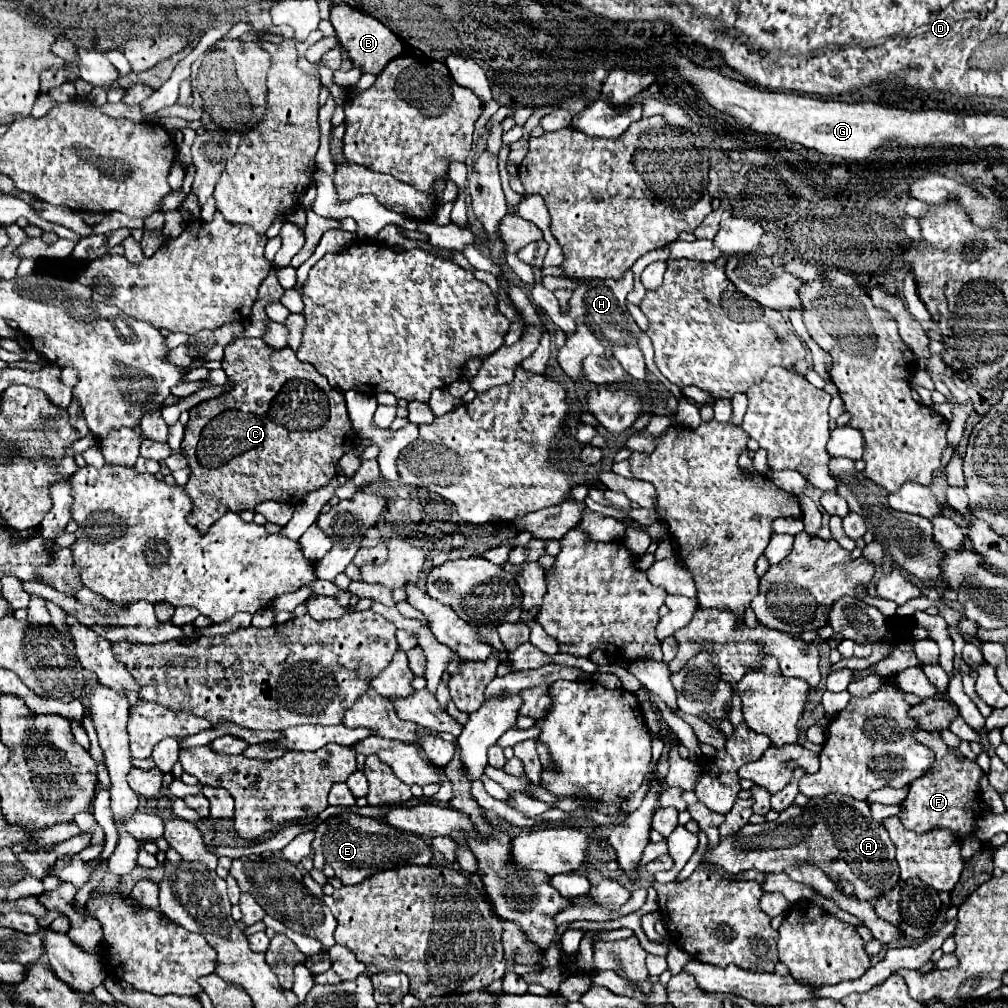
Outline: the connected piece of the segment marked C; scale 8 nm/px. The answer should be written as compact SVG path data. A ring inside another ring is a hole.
M238 338L226 346L222 370L228 376L230 388L190 410L190 420L184 428L182 440L188 468L192 470L190 480L184 486L194 502L188 522L200 534L208 532L208 528L226 512L254 510L256 504L264 500L302 502L308 492L326 486L338 474L334 468L338 466L340 456L352 448L352 434L356 434L352 432L352 422L344 408L344 392L332 388L328 380L312 368L312 364L300 362L296 352L290 348L274 350L268 348L262 338Z

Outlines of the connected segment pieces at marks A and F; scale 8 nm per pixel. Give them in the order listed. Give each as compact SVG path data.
M840 794L810 798L806 806L788 806L774 822L746 824L740 832L720 838L716 848L706 848L702 862L720 866L728 874L746 870L768 874L782 872L788 866L812 864L820 866L834 882L850 882L858 900L874 900L900 880L894 844L884 826L870 816L866 802Z
M916 728L912 734L916 736L918 742L934 750L936 762L928 774L924 774L922 778L910 784L910 794L904 800L904 810L900 812L902 824L908 830L916 830L916 832L926 832L938 826L938 828L950 828L956 836L966 836L968 832L974 830L976 818L980 818L980 814L984 812L982 800L980 800L982 770L978 768L976 762L970 762L964 756L956 758L954 752L946 748L938 732L926 732L926 730Z

